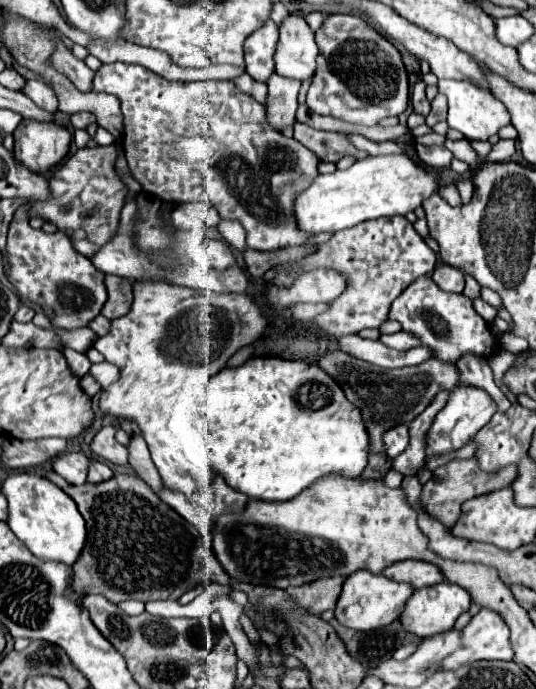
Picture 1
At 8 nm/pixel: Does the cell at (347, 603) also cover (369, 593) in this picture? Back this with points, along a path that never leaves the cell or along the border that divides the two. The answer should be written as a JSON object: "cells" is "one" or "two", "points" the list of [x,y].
{"cells":"one","points":[[355,597]]}

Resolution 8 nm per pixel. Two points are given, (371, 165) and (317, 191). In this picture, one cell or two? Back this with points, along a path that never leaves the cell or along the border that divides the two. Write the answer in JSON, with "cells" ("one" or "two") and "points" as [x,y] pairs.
{"cells":"one","points":[[344,178]]}

